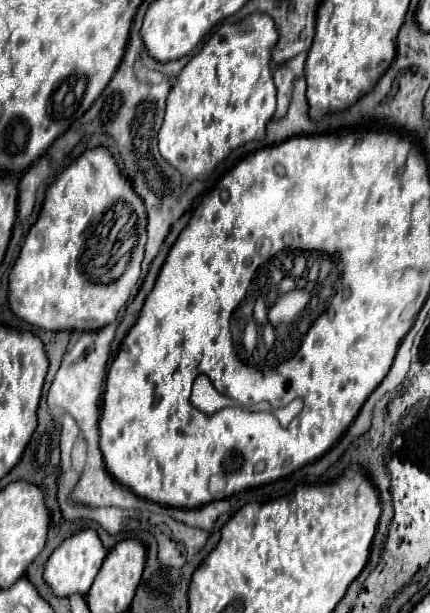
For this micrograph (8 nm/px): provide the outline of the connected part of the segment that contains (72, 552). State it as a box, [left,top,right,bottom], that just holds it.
[44,529,106,597]

